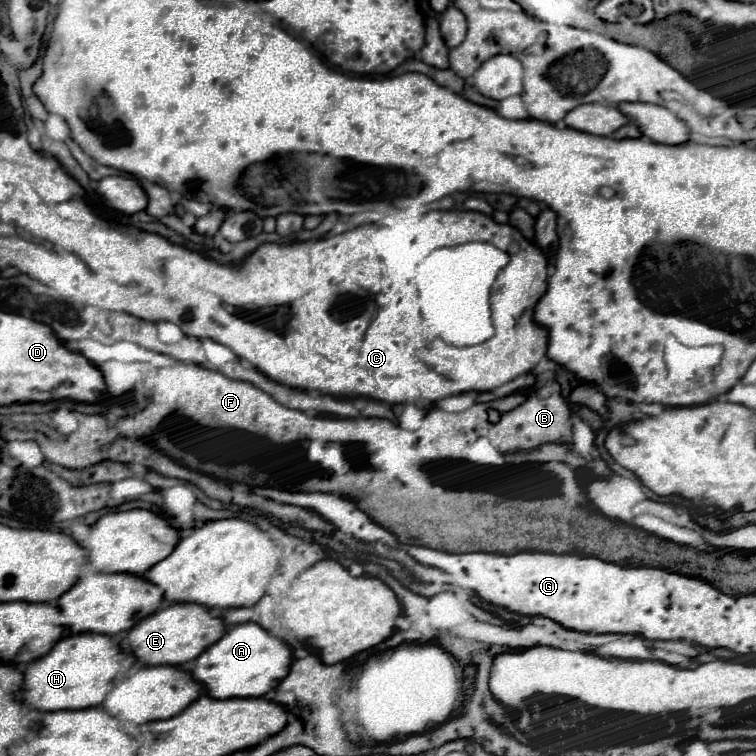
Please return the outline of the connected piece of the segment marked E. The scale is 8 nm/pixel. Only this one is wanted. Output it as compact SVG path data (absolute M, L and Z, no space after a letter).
M178 602L160 608L154 614L146 616L142 622L138 622L122 638L120 646L122 650L132 652L142 664L182 666L190 660L196 660L206 648L210 648L210 644L216 644L224 634L226 634L224 620L212 616L206 606L194 602Z

